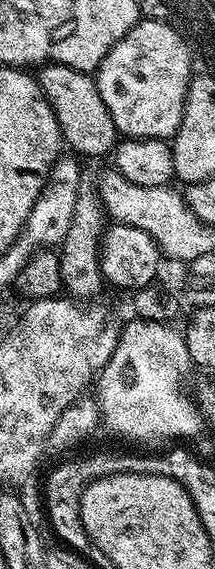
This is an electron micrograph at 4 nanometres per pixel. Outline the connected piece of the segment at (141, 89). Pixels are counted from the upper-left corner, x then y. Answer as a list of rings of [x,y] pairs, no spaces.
[[[139,20],[137,25],[117,41],[108,51],[108,55],[99,63],[96,80],[100,99],[104,99],[104,107],[112,115],[112,123],[116,123],[122,137],[161,137],[173,138],[180,127],[180,119],[184,115],[186,89],[192,76],[192,50],[186,45],[184,38],[175,34],[173,27],[165,20]]]

